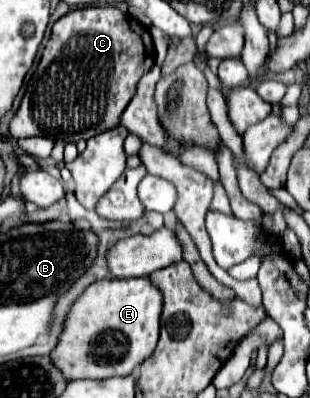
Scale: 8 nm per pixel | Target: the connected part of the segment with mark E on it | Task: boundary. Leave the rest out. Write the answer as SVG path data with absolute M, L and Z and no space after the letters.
M148 278L96 280L70 306L50 360L66 380L130 376L156 348L160 312L162 294Z

